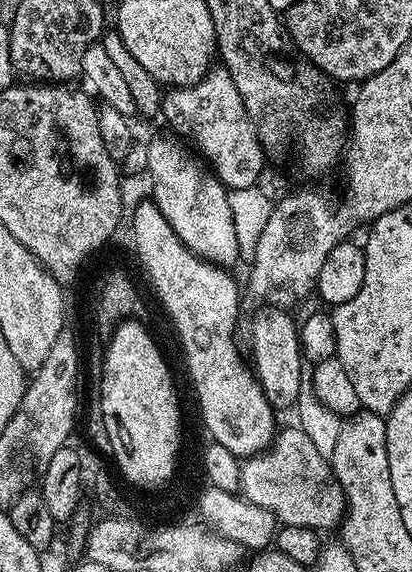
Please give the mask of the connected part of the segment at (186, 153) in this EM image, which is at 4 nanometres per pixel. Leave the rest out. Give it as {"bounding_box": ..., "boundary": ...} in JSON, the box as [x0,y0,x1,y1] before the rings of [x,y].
{"bounding_box":[147,133,240,267],"boundary":[[[161,133],[147,141],[147,177],[153,183],[152,200],[165,214],[177,238],[191,252],[210,263],[231,267],[240,256],[228,190],[178,136],[166,134]]]}

